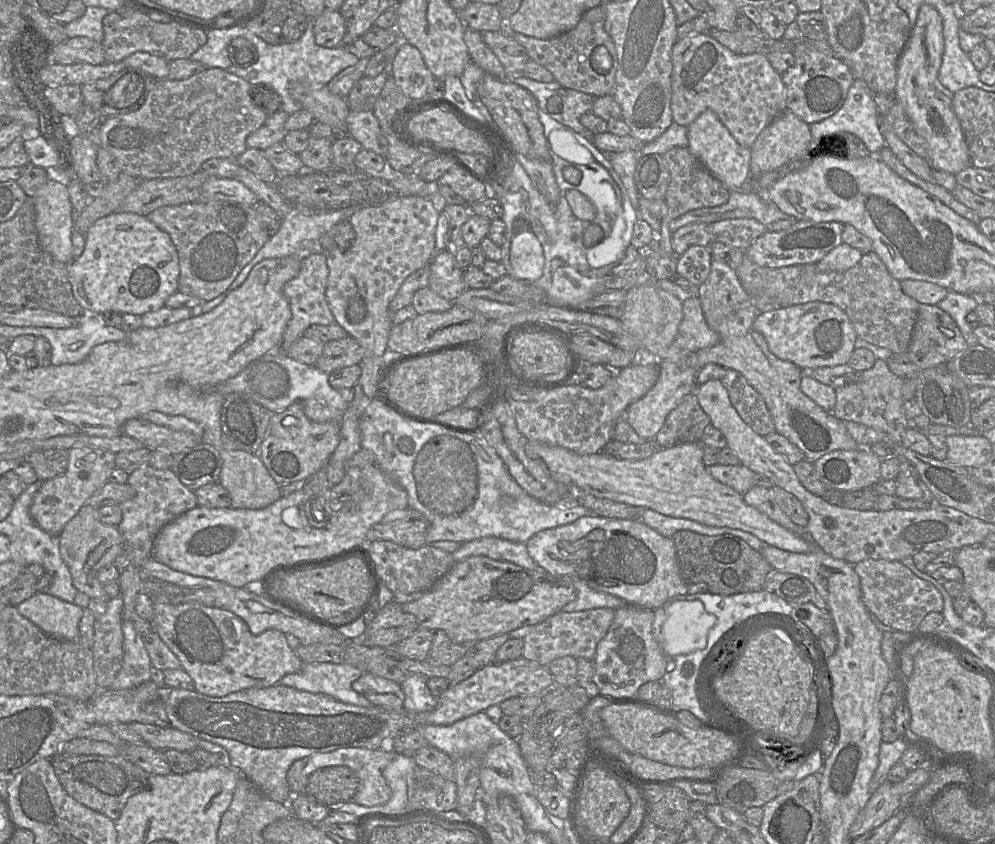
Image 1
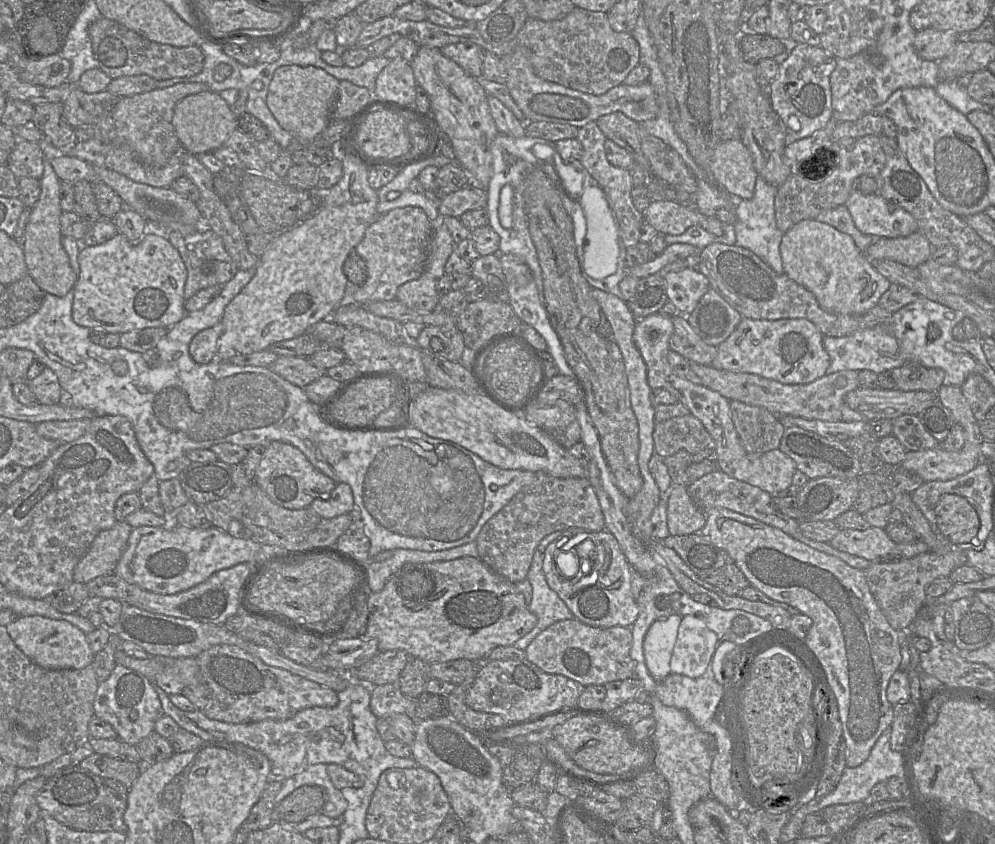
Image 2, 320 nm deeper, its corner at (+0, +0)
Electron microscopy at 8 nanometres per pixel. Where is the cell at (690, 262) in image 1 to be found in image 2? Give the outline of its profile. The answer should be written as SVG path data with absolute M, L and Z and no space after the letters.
M689 267L669 272L665 276L665 282L668 299L680 311L680 315L690 314L701 297L711 288L705 275Z

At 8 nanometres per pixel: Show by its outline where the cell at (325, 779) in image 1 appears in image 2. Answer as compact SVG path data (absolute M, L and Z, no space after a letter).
M301 786L275 806L273 822L300 823L313 815L322 814L326 801L327 792L323 787Z

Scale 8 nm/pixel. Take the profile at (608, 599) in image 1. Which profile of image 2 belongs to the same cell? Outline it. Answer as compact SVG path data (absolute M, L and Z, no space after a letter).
M536 549L527 575L533 591L529 609L537 617L537 623L513 644L521 650L525 650L540 632L553 623L574 618L566 603L549 587L543 572L543 558L544 554Z

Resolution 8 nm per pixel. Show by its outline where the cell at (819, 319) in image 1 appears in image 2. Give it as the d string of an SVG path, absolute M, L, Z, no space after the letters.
M743 318L729 337L719 344L711 367L756 374L783 384L807 384L824 375L830 358L823 347L824 335L809 320Z

